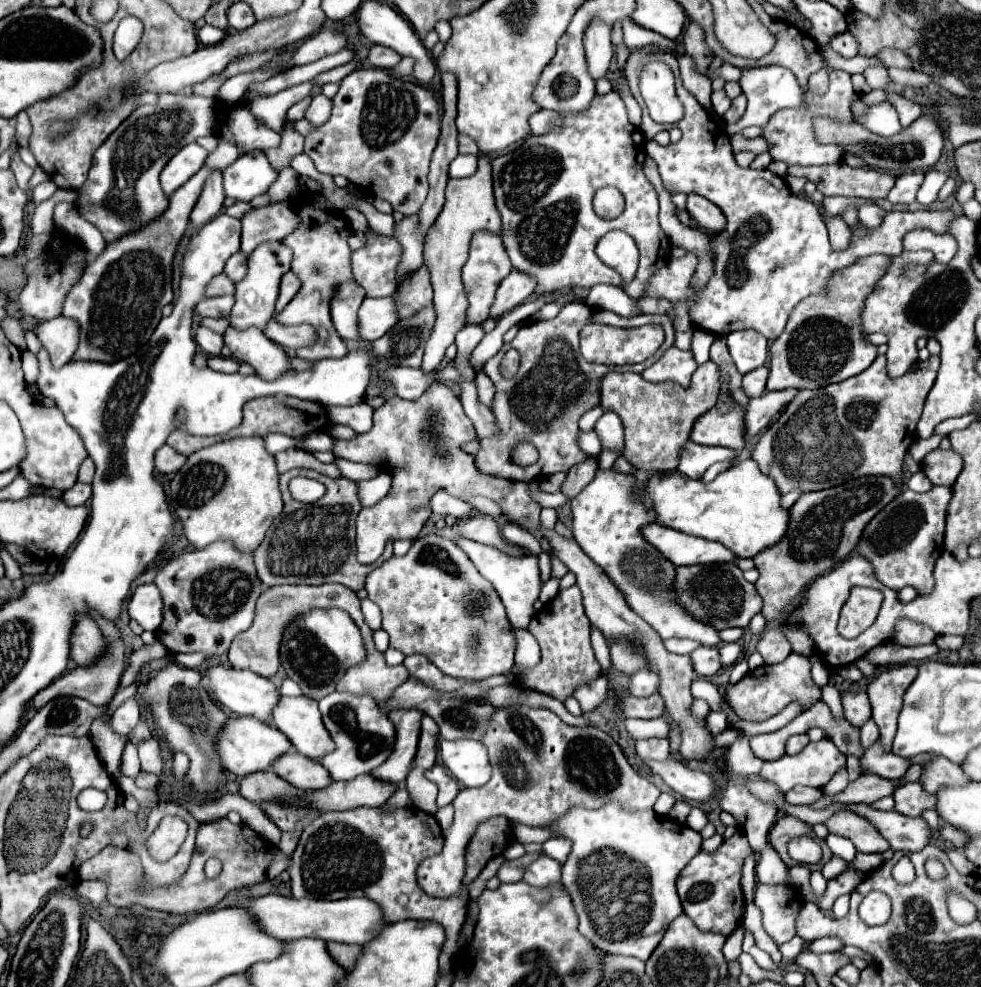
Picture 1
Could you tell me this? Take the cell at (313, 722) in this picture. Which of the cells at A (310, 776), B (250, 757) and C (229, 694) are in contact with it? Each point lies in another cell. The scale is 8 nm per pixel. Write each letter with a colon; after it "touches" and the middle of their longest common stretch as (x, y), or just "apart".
A: touches (304, 754)
B: touches (283, 734)
C: touches (273, 708)

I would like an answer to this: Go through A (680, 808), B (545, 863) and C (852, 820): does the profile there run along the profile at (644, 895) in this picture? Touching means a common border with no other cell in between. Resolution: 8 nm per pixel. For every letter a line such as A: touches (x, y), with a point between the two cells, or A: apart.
A: touches (676, 820)
B: touches (560, 873)
C: apart

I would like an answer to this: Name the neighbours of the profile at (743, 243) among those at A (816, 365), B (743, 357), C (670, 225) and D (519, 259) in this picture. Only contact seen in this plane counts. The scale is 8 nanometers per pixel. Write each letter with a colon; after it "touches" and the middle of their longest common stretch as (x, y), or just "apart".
A: touches (826, 285)
B: touches (750, 329)
C: touches (696, 266)
D: touches (653, 274)

